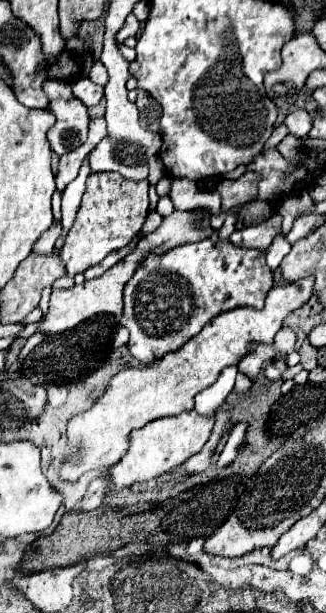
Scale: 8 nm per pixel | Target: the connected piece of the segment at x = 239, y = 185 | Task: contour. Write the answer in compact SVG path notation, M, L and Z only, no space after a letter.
M253 171L243 173L243 175L241 175L239 179L235 179L235 181L221 179L215 189L221 193L223 211L229 211L229 209L233 209L233 207L241 207L241 205L257 199L259 179L261 179L261 175L257 175L257 173L253 173Z

